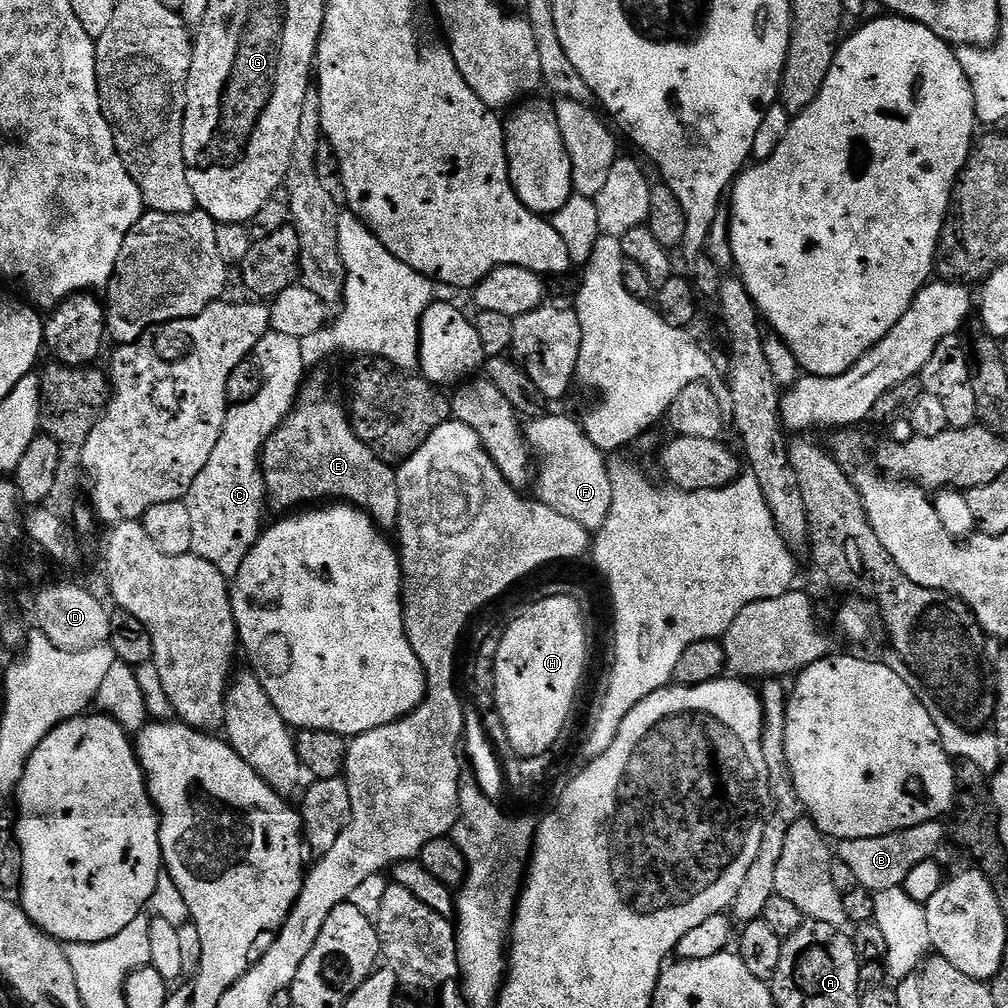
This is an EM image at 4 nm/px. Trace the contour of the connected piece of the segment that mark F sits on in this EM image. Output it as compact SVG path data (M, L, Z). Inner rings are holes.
M545 414L529 419L524 428L524 437L528 440L528 447L538 461L534 472L534 488L536 484L535 499L550 506L554 514L562 514L562 518L570 518L578 522L589 532L595 533L606 522L610 514L611 482L608 473L609 461L604 460L605 453L584 433L584 425L579 419L571 420L568 416L552 416Z

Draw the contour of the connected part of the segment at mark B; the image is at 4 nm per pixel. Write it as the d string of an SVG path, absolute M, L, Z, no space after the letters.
M931 820L922 822L918 826L910 826L906 830L882 834L878 838L854 838L839 841L839 863L850 866L857 885L867 888L873 894L901 887L904 879L910 874L910 870L914 870L914 866L922 866L922 862L933 859L937 855L935 852L943 846L944 828L942 825L940 820Z

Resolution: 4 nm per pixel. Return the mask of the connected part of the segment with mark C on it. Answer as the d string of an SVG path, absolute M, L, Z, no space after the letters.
M270 330L258 342L254 359L264 375L264 385L250 402L229 407L226 422L222 426L222 438L218 438L218 446L214 446L214 454L210 454L210 462L206 462L206 470L202 470L198 478L194 478L194 486L190 486L186 497L194 537L191 555L206 558L206 562L216 566L222 575L229 578L236 577L242 562L246 562L246 554L250 554L250 550L255 546L265 523L266 493L262 471L264 447L278 430L278 426L283 424L284 417L292 411L306 380L302 346L298 338L289 338L287 334L278 334Z

